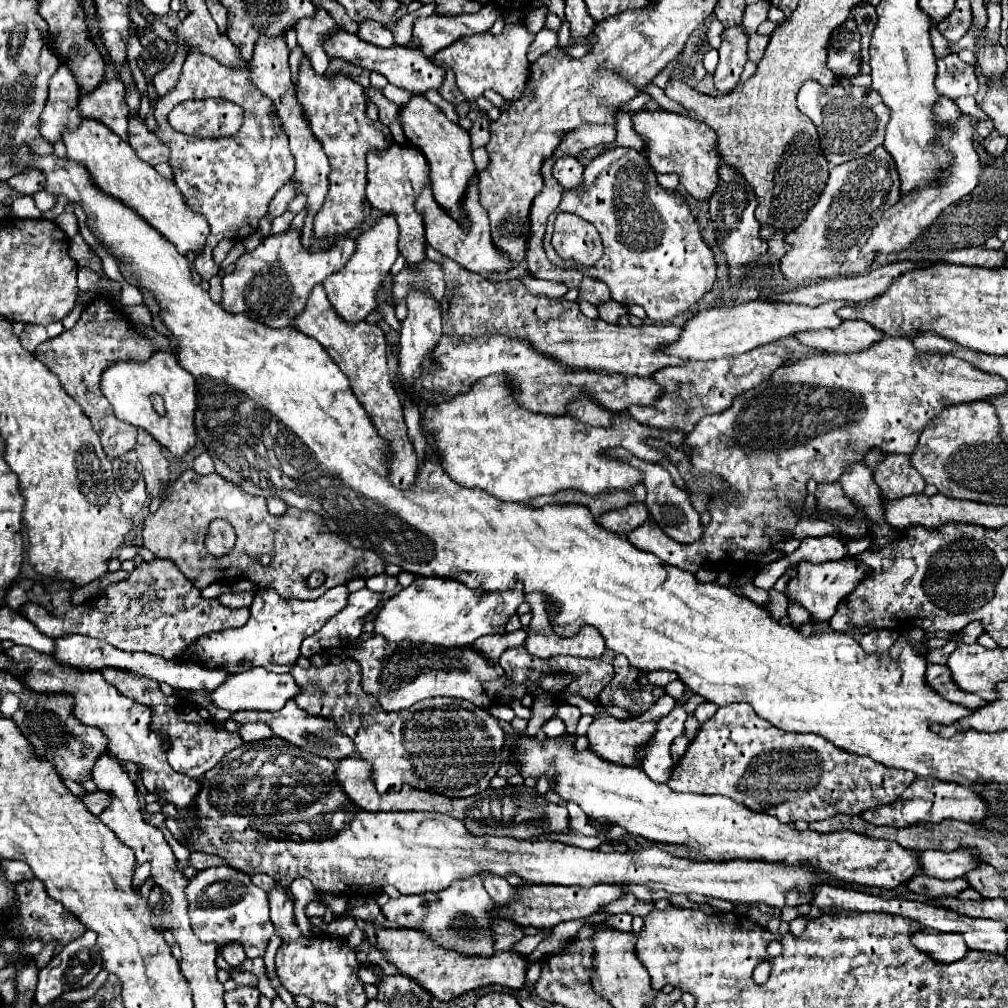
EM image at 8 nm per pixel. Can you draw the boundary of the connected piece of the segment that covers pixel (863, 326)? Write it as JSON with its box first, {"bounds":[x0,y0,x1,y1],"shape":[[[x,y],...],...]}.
{"bounds":[797,320,883,352],"shape":[[[845,320],[839,328],[819,330],[819,332],[801,332],[797,334],[801,344],[817,348],[823,352],[861,352],[871,344],[883,338],[883,332],[873,328],[867,322]]]}

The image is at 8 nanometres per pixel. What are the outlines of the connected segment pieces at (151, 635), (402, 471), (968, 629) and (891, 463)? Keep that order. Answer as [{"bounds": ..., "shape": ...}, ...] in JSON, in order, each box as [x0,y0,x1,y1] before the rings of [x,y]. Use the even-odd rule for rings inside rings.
[{"bounds":[21,560,249,662],"shape":[[[153,560],[135,568],[127,580],[111,584],[91,606],[75,606],[65,590],[55,592],[51,602],[53,614],[35,602],[27,602],[21,608],[21,614],[45,636],[57,638],[65,634],[87,634],[125,652],[147,652],[175,662],[183,658],[185,650],[201,636],[237,628],[249,620],[249,608],[233,610],[215,598],[201,598],[201,592],[171,560]]]},{"bounds":[293,286,419,488],"shape":[[[321,286],[313,288],[303,314],[295,318],[293,326],[299,332],[315,338],[327,350],[327,354],[335,360],[335,364],[341,368],[341,372],[349,378],[357,400],[363,404],[363,408],[371,416],[379,436],[383,436],[391,446],[391,452],[393,452],[393,458],[389,462],[391,482],[397,488],[409,488],[415,482],[415,474],[417,474],[419,464],[417,464],[413,444],[407,436],[407,426],[403,420],[403,406],[401,406],[399,394],[397,394],[397,390],[391,382],[391,376],[389,376],[387,342],[385,342],[383,330],[377,324],[367,324],[365,320],[357,322],[357,324],[343,322],[341,316],[329,304]]]},{"bounds":[961,620,983,644],"shape":[[[979,620],[969,622],[969,624],[961,630],[961,636],[963,636],[963,642],[965,642],[965,644],[973,644],[973,642],[977,642],[977,638],[979,638],[981,634],[983,634],[983,626],[981,626]]]},{"bounds":[873,454,925,500],"shape":[[[887,454],[885,460],[873,470],[873,478],[887,500],[923,494],[925,488],[925,480],[909,464],[907,454]]]}]

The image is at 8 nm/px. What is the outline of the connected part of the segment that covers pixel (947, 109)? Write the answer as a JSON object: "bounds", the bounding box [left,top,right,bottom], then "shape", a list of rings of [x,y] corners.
{"bounds":[935,96,959,122],"shape":[[[941,96],[941,100],[939,100],[937,106],[935,106],[935,118],[937,118],[939,122],[949,122],[949,120],[955,120],[957,116],[959,116],[957,104],[955,104],[951,98]]]}

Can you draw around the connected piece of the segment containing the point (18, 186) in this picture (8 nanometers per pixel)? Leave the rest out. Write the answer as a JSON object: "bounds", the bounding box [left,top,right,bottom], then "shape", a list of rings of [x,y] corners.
{"bounds":[9,168,43,196],"shape":[[[27,168],[21,174],[13,176],[9,180],[9,184],[15,192],[25,194],[25,196],[33,196],[35,192],[43,190],[43,172],[39,172],[39,168]]]}

